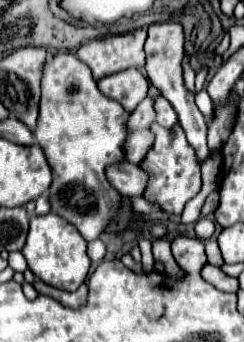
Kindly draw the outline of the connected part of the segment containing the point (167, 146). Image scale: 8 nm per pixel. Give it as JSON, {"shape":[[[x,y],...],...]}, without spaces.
{"shape":[[[153,123],[151,131],[155,133],[155,145],[147,153],[145,161],[141,163],[141,167],[149,175],[149,185],[147,185],[145,199],[157,201],[163,207],[165,213],[181,215],[185,203],[201,191],[201,165],[199,165],[199,159],[195,155],[195,149],[187,143],[181,125],[177,125],[177,129],[161,129],[161,125]]]}

